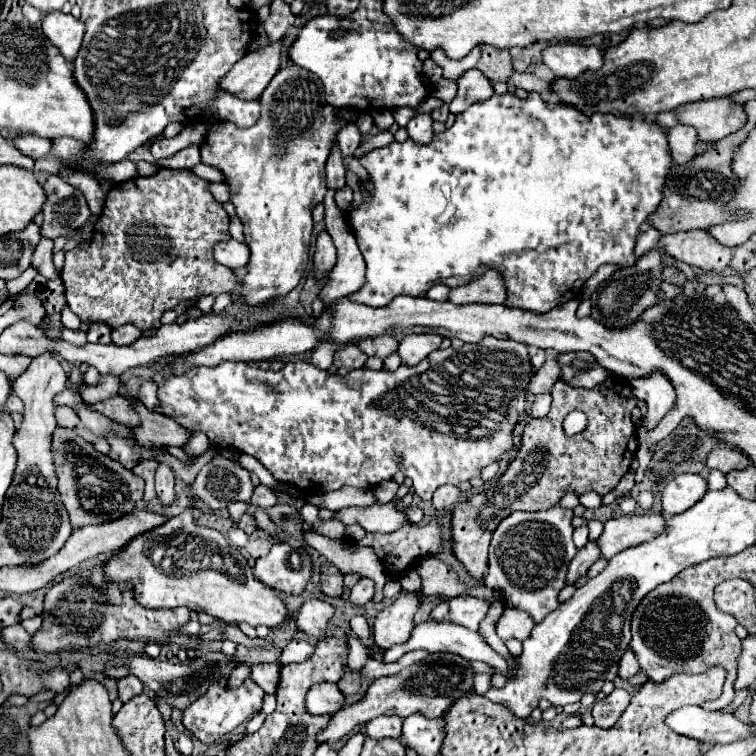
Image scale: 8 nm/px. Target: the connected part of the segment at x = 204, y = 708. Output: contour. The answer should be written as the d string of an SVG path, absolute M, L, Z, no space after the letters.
M246 678L238 688L228 688L228 686L220 686L218 682L214 682L208 688L208 694L200 696L196 702L192 702L184 712L182 712L182 722L185 728L194 737L204 744L214 744L228 732L232 732L234 728L238 728L240 724L244 724L250 716L254 716L256 712L260 712L262 708L262 698L264 698L264 690L252 680Z

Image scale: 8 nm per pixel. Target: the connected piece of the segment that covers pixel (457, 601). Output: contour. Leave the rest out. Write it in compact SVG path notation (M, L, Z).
M456 596L450 598L450 614L448 620L460 626L468 626L470 630L478 630L480 620L484 620L490 600L486 598L474 598L474 596Z

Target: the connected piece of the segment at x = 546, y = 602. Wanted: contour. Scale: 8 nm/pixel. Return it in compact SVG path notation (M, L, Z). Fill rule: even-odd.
M554 506L542 512L510 514L494 530L484 584L492 590L500 590L504 602L512 602L512 606L520 606L520 610L532 614L534 622L542 622L546 614L560 606L558 592L566 586L564 574L568 570L568 562L576 554L576 546L572 542L574 528L570 520L572 510Z

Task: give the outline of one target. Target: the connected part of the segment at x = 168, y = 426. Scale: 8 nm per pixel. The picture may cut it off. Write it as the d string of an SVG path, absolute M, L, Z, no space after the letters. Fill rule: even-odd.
M134 402L132 406L142 418L142 426L136 428L140 446L148 450L164 450L168 446L184 446L192 438L192 432L180 426L174 418L150 412L142 402Z

